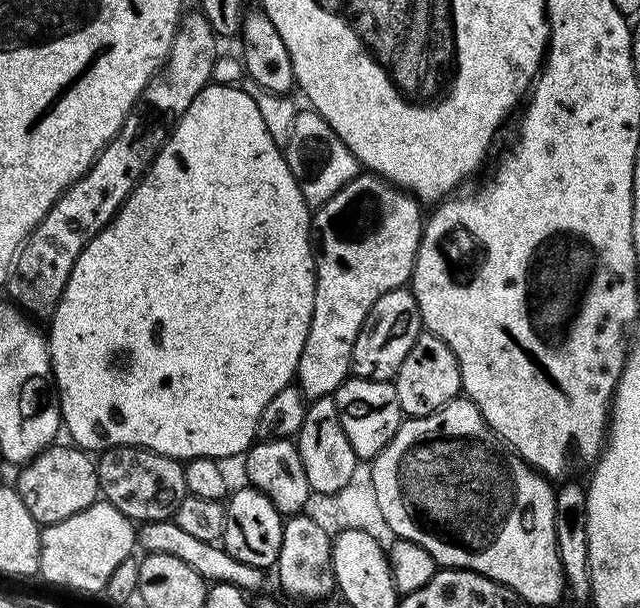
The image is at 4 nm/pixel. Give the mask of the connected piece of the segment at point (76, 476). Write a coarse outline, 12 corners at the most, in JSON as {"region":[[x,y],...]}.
{"region":[[51,445],[21,468],[18,496],[39,525],[99,502],[98,464]]}

